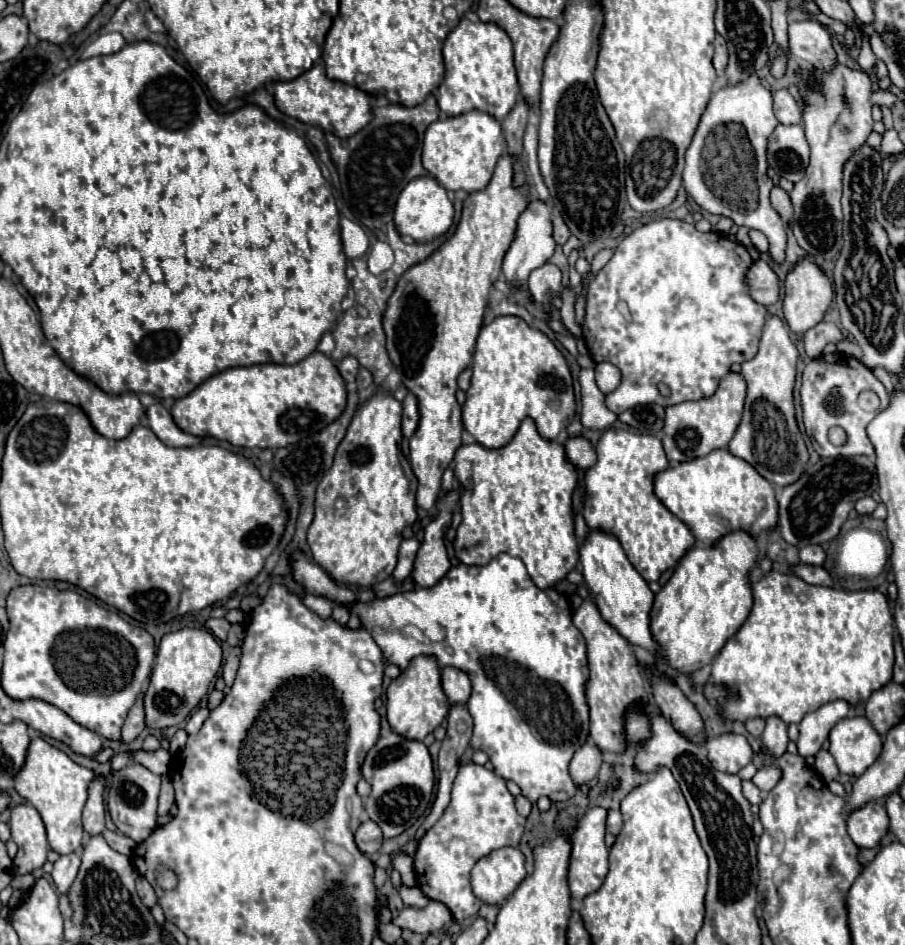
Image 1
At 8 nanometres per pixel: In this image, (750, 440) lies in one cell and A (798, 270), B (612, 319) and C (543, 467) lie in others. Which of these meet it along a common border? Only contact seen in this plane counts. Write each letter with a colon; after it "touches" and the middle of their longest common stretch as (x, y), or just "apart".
A: touches (788, 327)
B: touches (758, 341)
C: apart

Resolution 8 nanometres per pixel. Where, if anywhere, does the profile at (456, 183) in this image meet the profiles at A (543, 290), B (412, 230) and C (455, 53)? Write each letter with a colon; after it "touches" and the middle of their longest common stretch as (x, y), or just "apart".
A: apart
B: touches (439, 183)
C: touches (471, 111)

